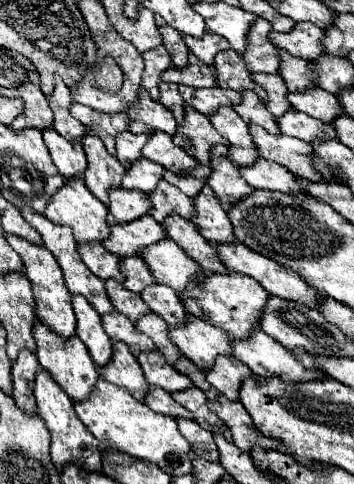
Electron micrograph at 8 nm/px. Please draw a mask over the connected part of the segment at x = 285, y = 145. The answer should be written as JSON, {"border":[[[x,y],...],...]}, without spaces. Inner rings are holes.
{"border":[[[250,125],[250,133],[254,137],[260,157],[284,165],[288,171],[296,173],[302,179],[324,181],[324,177],[318,173],[314,165],[312,147],[306,141],[300,141],[288,135],[274,137],[266,129],[260,129],[258,125]]]}

